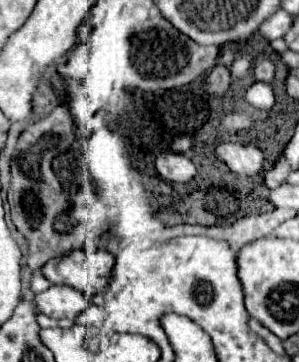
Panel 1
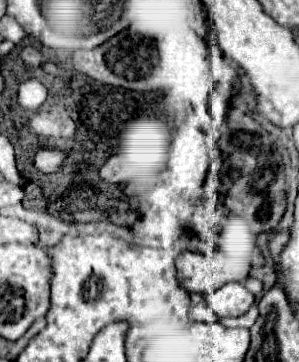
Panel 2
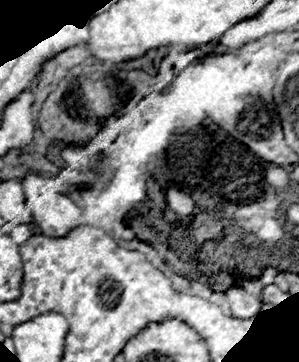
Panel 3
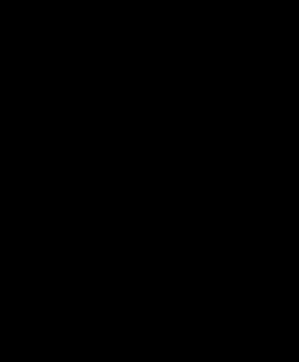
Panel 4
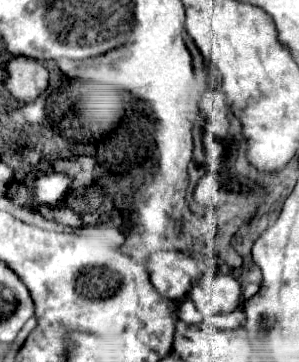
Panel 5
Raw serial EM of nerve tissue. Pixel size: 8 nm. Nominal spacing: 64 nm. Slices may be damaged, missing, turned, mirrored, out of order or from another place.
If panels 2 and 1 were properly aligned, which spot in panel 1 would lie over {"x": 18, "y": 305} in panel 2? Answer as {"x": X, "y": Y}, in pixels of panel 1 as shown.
{"x": 280, "y": 305}

